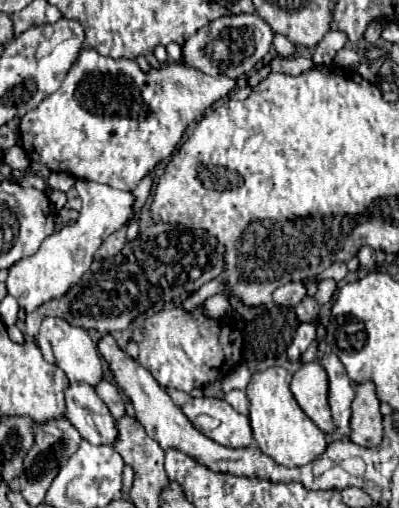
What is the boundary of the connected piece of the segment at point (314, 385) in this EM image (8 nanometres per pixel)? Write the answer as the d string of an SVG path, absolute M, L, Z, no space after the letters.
M317 360L303 364L291 380L291 392L295 394L299 406L303 412L323 430L323 432L333 432L333 418L329 412L327 404L327 390L329 390L329 380L325 368Z

